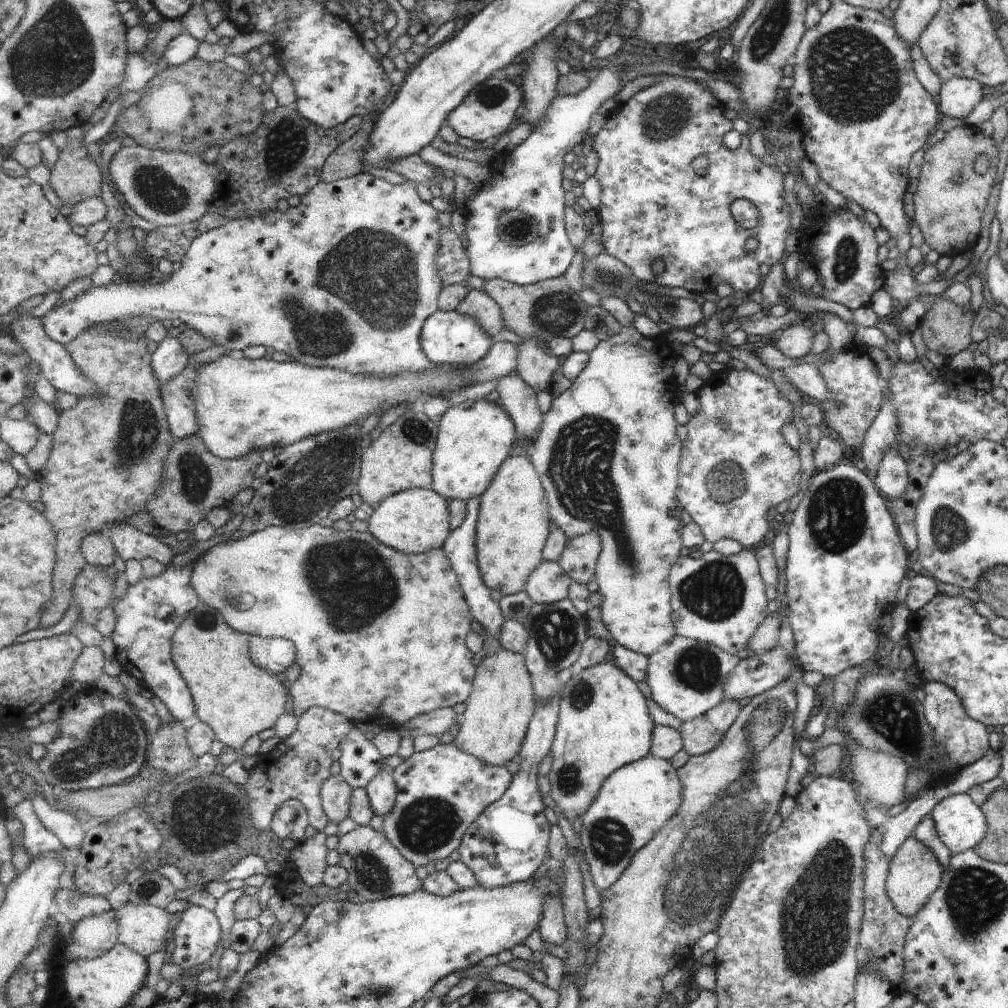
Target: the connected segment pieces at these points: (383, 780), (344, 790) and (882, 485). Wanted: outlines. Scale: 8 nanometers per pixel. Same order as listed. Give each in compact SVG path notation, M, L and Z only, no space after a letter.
M392 770L388 772L381 771L366 786L366 789L374 814L381 816L384 820L394 810L398 796L397 783L393 778Z
M341 774L331 775L322 784L322 805L331 822L339 824L350 816L352 794L352 786Z
M897 448L888 449L879 461L875 476L871 477L874 487L880 492L885 501L897 500L903 496L906 480L907 467L899 456Z

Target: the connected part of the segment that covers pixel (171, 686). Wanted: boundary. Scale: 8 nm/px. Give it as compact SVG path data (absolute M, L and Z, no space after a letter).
M192 564L167 570L156 578L141 578L128 587L127 594L113 605L117 624L111 639L117 646L117 661L123 673L136 678L169 709L175 721L190 723L195 720L196 708L190 685L177 668L172 653L172 640L179 625L203 601L192 587Z

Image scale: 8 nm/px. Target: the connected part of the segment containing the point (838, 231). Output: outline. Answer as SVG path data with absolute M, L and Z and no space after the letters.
M829 205L821 207L821 214L811 217L811 222L800 233L800 256L811 257L811 267L823 278L822 294L826 301L836 302L853 311L867 305L870 296L883 286L884 273L878 266L877 241L874 230L848 209L832 210Z

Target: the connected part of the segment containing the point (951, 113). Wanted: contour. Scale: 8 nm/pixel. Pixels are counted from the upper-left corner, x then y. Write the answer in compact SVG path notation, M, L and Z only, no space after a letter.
M953 77L940 84L935 103L941 116L963 119L979 104L982 96L981 85L975 80Z

